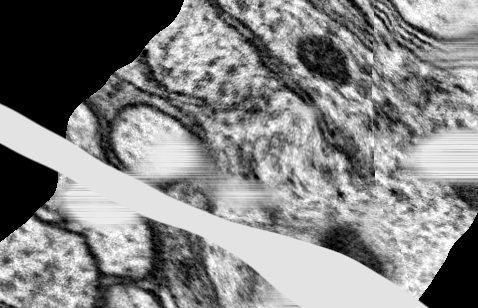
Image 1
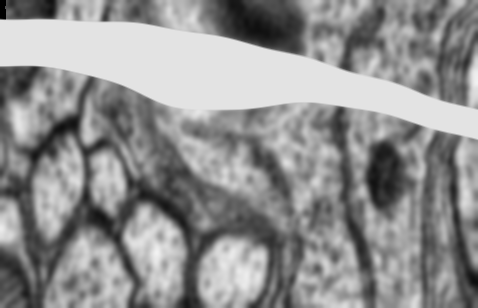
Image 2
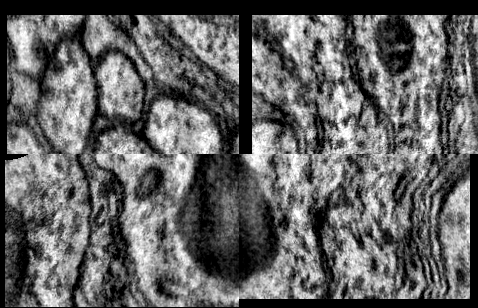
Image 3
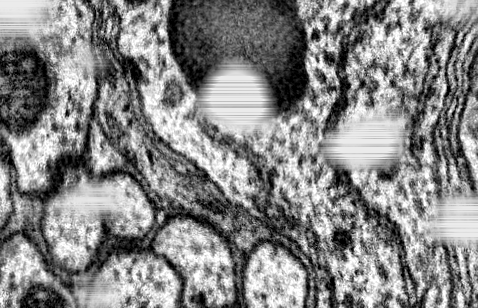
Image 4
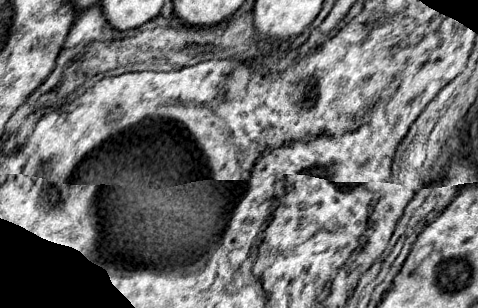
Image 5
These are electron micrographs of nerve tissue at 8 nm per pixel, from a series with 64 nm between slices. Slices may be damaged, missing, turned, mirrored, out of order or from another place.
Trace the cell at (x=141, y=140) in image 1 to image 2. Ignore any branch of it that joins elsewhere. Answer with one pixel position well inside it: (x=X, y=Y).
(x=230, y=279)

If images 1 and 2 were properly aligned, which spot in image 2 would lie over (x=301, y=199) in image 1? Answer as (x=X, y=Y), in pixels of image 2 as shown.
(x=284, y=121)

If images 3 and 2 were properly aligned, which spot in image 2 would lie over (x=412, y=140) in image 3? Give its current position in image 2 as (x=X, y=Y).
(x=395, y=292)

